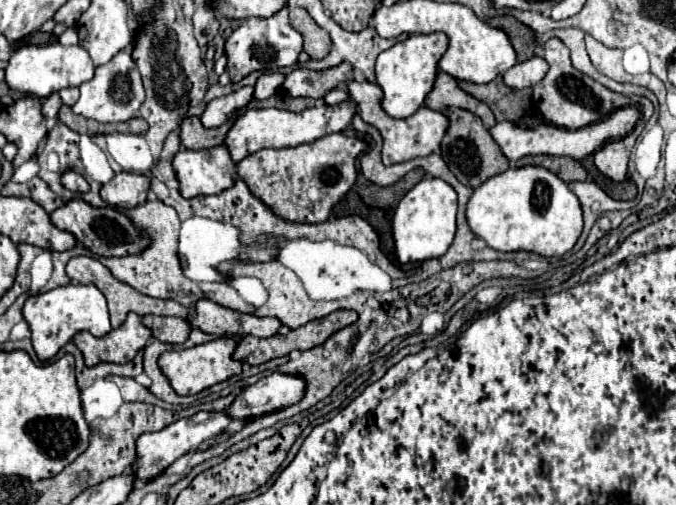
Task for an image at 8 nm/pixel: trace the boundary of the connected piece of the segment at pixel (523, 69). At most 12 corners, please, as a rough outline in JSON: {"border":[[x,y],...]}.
{"border":[[531,57],[511,67],[503,81],[511,89],[537,85],[549,65]]}

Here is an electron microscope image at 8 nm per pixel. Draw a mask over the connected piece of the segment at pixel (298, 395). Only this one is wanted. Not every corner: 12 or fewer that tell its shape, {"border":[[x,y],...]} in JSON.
{"border":[[271,373],[233,401],[233,419],[261,417],[303,399],[297,373]]}

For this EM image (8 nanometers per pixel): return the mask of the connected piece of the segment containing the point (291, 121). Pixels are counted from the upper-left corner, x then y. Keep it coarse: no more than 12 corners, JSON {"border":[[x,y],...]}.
{"border":[[317,101],[301,113],[247,109],[225,137],[239,163],[343,131],[357,107]]}

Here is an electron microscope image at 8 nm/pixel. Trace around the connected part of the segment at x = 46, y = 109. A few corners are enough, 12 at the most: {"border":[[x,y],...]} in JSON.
{"border":[[59,93],[47,97],[43,103],[43,117],[55,119],[61,97]]}

